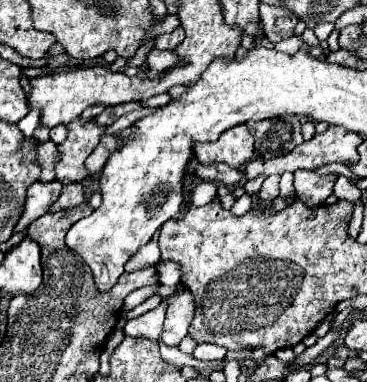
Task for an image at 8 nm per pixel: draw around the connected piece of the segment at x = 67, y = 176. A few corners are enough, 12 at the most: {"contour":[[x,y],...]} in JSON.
{"contour":[[76,118],[58,146],[56,180],[82,182],[104,128]]}

